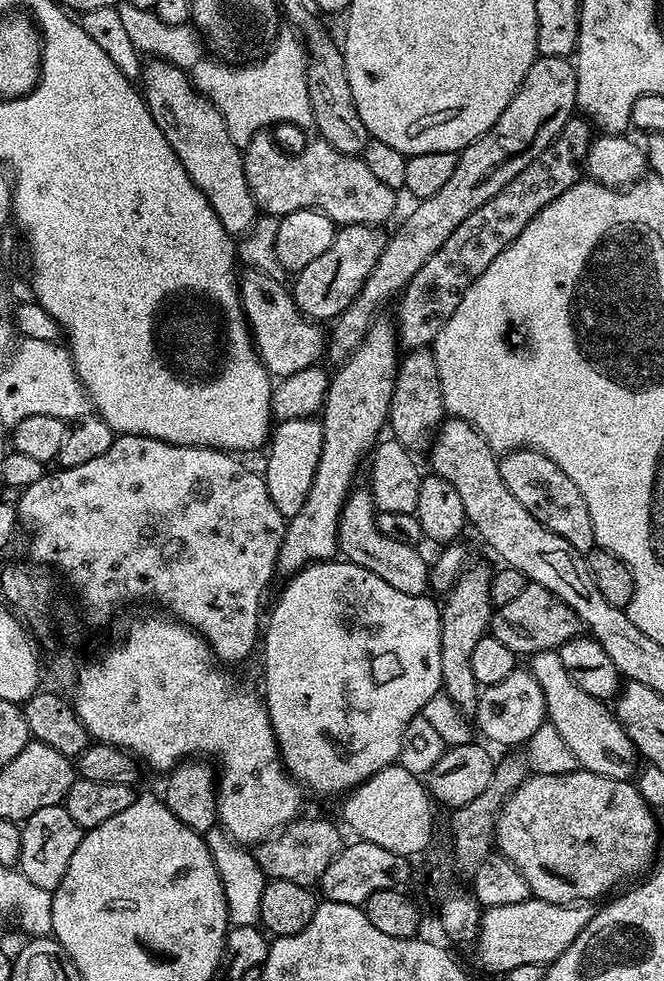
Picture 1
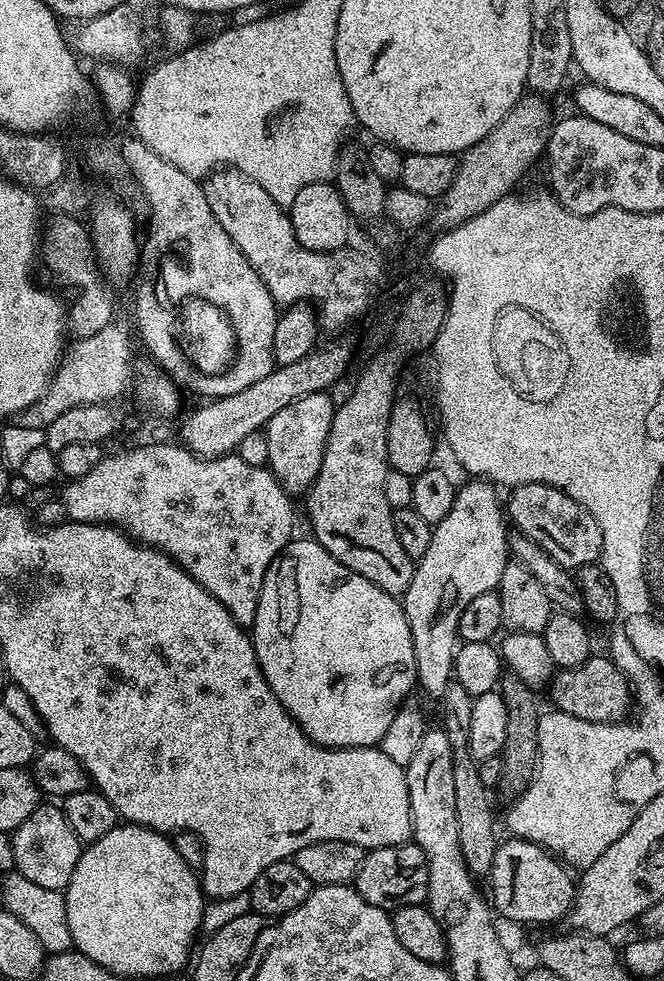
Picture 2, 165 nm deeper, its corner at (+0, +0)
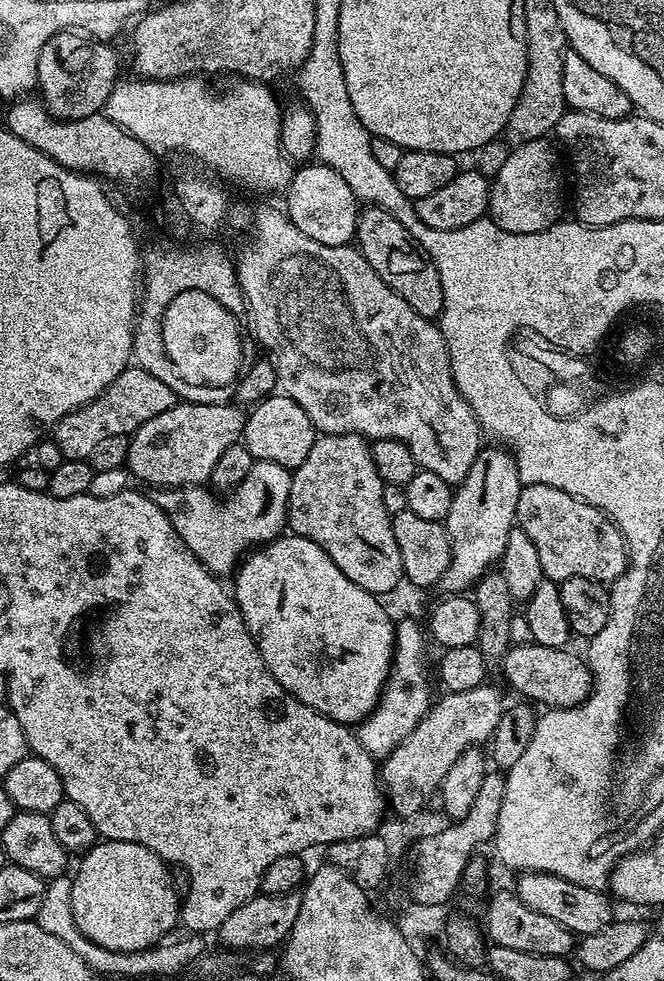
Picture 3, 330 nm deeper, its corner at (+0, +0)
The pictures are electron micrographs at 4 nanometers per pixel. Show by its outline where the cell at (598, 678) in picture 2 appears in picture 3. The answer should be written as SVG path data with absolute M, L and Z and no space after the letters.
M513 644L502 661L504 676L508 684L517 692L517 697L551 710L553 708L573 708L583 704L592 695L592 674L588 665L572 653L572 650L538 646L537 644Z

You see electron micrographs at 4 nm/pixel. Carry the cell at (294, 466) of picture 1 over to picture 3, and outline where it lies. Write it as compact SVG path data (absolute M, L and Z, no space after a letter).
M273 394L247 413L242 443L250 450L253 461L278 462L278 466L294 470L306 462L310 446L314 446L317 435L316 427L310 418L306 418L306 410L302 410L298 402L283 394Z

